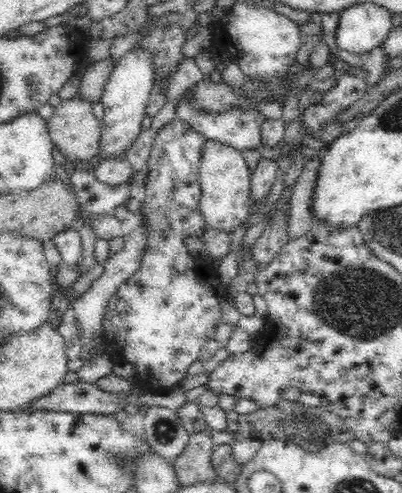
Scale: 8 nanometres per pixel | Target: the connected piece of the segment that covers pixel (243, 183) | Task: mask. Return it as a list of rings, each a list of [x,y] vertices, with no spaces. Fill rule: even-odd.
[[[206,140],[198,175],[202,191],[198,208],[207,227],[234,235],[244,225],[251,215],[251,175],[252,171],[238,149],[218,141]]]

